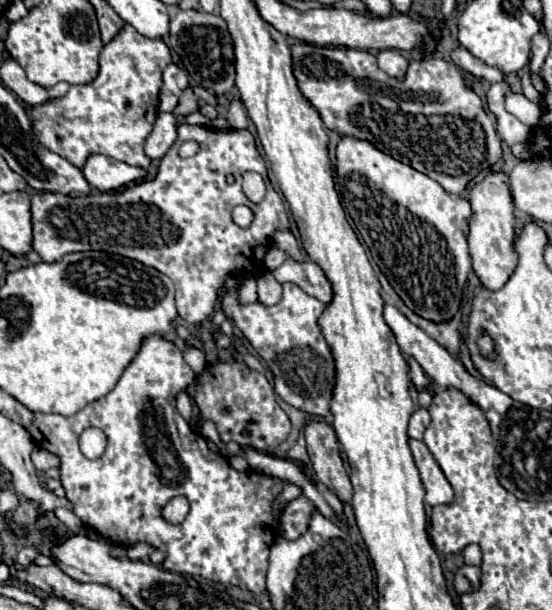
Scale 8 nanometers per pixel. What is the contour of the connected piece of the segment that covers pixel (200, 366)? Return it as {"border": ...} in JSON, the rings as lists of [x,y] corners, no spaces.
{"border":[[[188,343],[188,345],[182,349],[182,355],[184,355],[184,361],[194,369],[196,377],[200,377],[200,373],[206,369],[206,359],[204,359],[202,349],[198,349],[198,347],[194,347],[194,345]]]}

